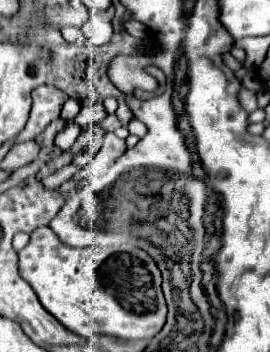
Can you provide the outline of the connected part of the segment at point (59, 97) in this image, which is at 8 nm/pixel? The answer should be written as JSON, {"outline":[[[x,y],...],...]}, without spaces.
{"outline":[[[42,85],[32,91],[32,99],[34,99],[34,103],[32,103],[30,119],[28,119],[28,125],[22,129],[22,133],[16,137],[18,143],[36,139],[36,135],[40,131],[44,131],[44,127],[60,115],[60,109],[62,109],[64,101],[68,99],[68,95],[54,86]]]}

